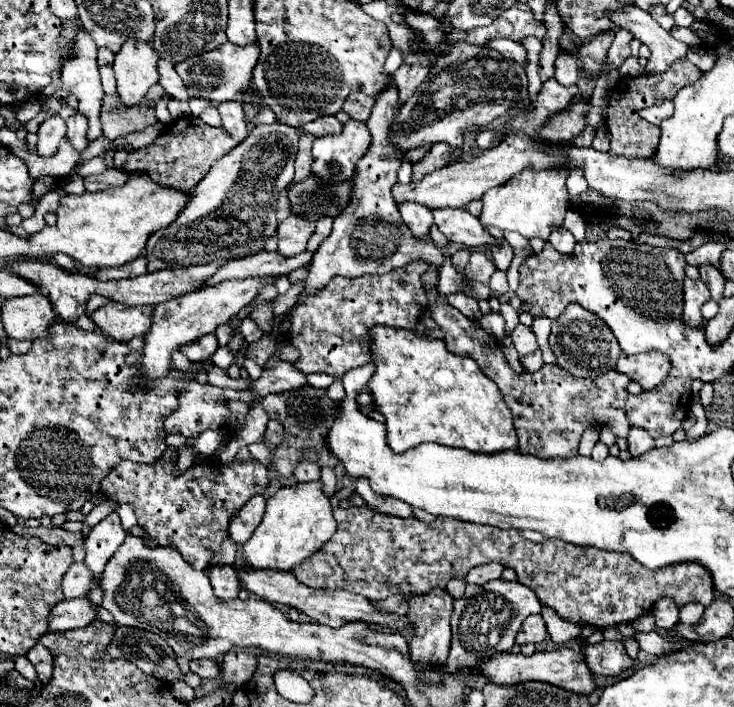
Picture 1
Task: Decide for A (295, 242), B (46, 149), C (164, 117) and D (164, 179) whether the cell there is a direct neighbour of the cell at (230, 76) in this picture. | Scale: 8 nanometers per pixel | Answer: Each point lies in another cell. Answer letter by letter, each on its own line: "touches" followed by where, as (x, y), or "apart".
A: apart
B: apart
C: apart
D: touches (230, 100)

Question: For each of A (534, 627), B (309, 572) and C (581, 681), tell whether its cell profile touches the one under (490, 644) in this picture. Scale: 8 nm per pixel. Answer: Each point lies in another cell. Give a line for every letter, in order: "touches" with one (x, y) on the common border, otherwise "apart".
A: touches (522, 624)
B: touches (531, 590)
C: touches (487, 657)

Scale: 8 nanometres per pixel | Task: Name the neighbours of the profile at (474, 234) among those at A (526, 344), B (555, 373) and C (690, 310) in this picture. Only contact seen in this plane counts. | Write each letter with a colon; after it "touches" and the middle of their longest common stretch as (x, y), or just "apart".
A: apart
B: apart
C: apart

